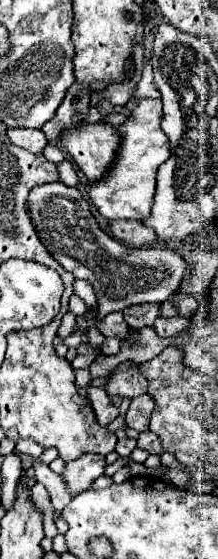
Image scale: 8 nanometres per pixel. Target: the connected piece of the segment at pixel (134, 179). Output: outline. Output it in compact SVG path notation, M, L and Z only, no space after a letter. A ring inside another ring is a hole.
M141 99L135 109L131 111L131 115L125 119L125 123L121 123L117 127L119 135L121 135L121 143L117 149L117 155L111 163L111 167L107 167L105 175L99 181L89 183L89 197L95 203L97 211L105 217L105 219L137 219L141 221L143 217L149 215L151 207L153 207L153 197L155 197L155 175L157 169L163 161L167 161L169 157L169 139L165 135L165 131L161 129L161 99Z

